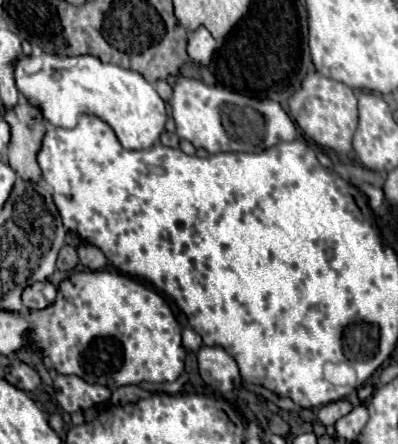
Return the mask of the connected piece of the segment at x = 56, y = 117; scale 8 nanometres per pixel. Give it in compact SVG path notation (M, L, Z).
M42 53L38 57L22 55L20 65L16 65L16 85L18 85L20 93L24 93L24 97L28 97L28 101L32 101L32 105L40 105L44 109L44 117L52 125L74 127L80 113L96 115L114 129L114 133L124 149L148 149L148 147L156 145L160 141L160 135L164 133L164 125L168 119L166 103L158 95L158 91L154 89L154 85L150 81L146 81L136 71L124 69L114 63L102 63L100 59L96 59L92 55L84 55L84 57L66 57L66 55L60 57L60 55L50 55L50 53Z

